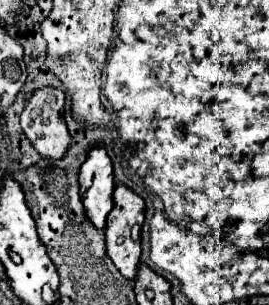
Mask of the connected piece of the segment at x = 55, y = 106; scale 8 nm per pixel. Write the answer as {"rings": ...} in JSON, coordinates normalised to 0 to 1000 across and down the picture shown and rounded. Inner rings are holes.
{"rings":[[[156,289],[156,295],[126,302],[126,315],[112,321],[112,334],[89,354],[82,387],[74,387],[82,426],[104,446],[112,472],[186,538],[208,531],[208,525],[223,525],[223,518],[238,518],[245,492],[260,479],[260,439],[253,439],[253,420],[245,420],[245,400],[238,400],[238,334],[245,334],[245,315],[238,315],[230,295]]]}

